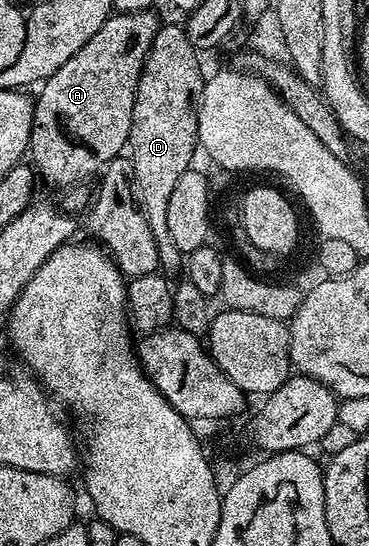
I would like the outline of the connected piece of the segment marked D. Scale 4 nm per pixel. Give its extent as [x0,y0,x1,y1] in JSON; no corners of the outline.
[127,23,206,276]

